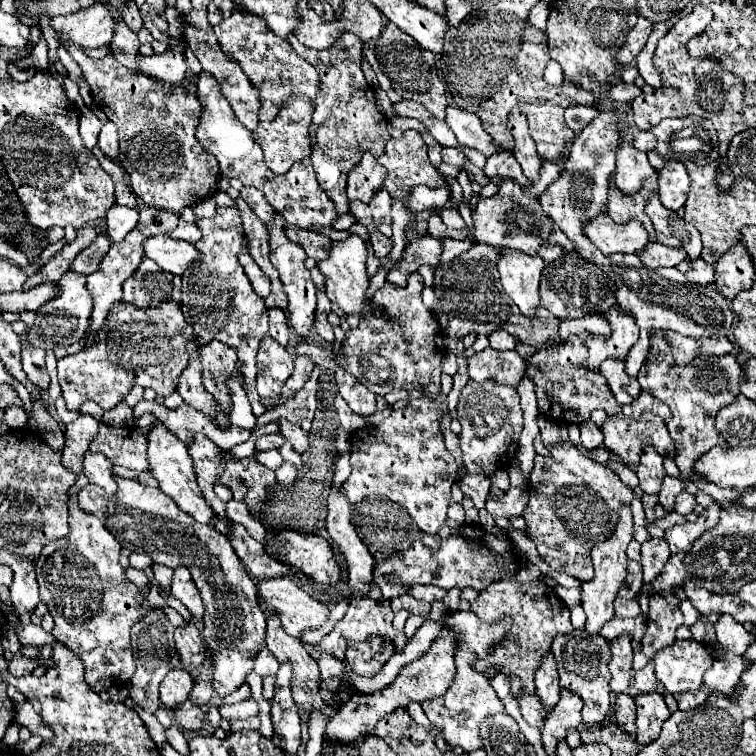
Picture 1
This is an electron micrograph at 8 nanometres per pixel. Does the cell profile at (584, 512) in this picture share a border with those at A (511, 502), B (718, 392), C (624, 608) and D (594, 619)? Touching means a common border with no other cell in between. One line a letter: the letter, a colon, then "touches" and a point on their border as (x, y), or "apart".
A: touches (527, 501)
B: apart
C: apart
D: touches (602, 542)

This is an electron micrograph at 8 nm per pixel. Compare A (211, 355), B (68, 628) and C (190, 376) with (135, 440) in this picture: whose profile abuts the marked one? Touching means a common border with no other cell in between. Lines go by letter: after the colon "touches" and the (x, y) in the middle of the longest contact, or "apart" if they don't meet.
A: apart
B: touches (94, 438)
C: apart

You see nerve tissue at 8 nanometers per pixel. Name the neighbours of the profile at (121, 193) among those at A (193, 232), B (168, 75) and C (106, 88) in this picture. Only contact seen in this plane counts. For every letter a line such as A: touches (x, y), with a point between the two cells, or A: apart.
A: apart
B: apart
C: touches (124, 170)

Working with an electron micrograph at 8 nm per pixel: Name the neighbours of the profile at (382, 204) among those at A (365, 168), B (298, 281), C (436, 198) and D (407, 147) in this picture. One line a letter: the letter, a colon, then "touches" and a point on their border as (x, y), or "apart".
A: touches (375, 193)
B: apart
C: apart
D: touches (388, 192)

